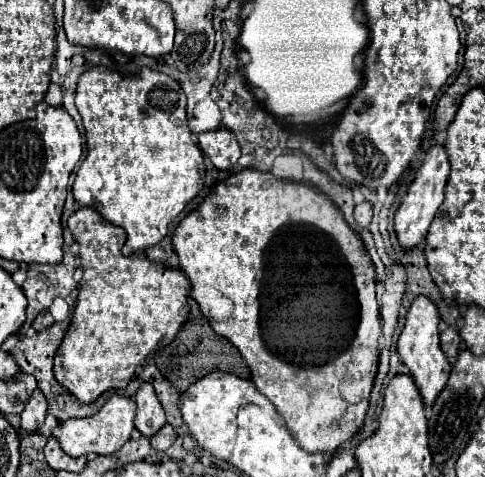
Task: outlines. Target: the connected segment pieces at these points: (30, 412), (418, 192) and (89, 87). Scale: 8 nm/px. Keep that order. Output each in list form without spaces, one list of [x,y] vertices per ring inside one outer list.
[[[36,388],[34,394],[32,394],[32,398],[28,400],[24,412],[20,414],[20,418],[22,418],[22,430],[26,430],[26,432],[36,432],[36,430],[44,424],[46,408],[48,408],[48,402],[46,402],[44,394]]]
[[[432,146],[428,150],[426,158],[422,160],[422,166],[418,168],[414,182],[410,184],[406,196],[402,198],[402,202],[394,214],[394,230],[396,230],[398,242],[404,250],[412,250],[414,246],[422,244],[422,240],[426,238],[426,232],[444,200],[444,188],[446,188],[448,174],[450,174],[450,164],[448,164],[444,146]]]
[[[98,66],[80,76],[76,86],[76,108],[86,128],[88,154],[76,174],[72,194],[80,206],[96,208],[108,222],[126,230],[128,240],[122,254],[140,254],[168,234],[170,222],[202,188],[202,172],[198,170],[198,164],[204,164],[204,154],[188,130],[186,94],[180,88],[180,82],[150,68],[142,68],[140,76],[122,76]]]

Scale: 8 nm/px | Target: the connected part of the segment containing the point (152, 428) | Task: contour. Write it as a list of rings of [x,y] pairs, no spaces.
[[[148,382],[142,384],[134,396],[134,402],[138,406],[136,428],[146,438],[154,436],[166,424],[166,416],[164,416],[164,410],[156,398],[156,392],[152,390],[152,384],[148,384]]]

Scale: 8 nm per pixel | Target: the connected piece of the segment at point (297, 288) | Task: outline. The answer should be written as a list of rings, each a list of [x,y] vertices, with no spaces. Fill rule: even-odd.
[[[246,168],[218,182],[214,190],[204,198],[204,202],[176,226],[172,234],[172,246],[180,258],[182,272],[192,282],[192,298],[198,302],[202,314],[208,318],[210,326],[220,336],[228,338],[240,350],[242,358],[250,366],[252,382],[266,398],[270,398],[270,402],[274,402],[276,410],[286,420],[288,428],[292,430],[296,442],[308,452],[334,452],[340,444],[350,440],[354,432],[360,430],[366,410],[368,410],[370,390],[372,390],[372,382],[378,368],[378,354],[380,354],[378,344],[380,344],[382,328],[380,328],[380,312],[378,312],[376,292],[374,292],[376,272],[374,272],[370,254],[366,252],[356,232],[346,224],[342,212],[330,202],[330,198],[322,194],[320,190],[310,188],[304,182],[284,180],[284,178],[276,178],[272,172]]]

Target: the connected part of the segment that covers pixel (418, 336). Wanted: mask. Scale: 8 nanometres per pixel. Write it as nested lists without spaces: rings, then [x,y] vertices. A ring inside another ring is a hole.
[[[418,296],[406,316],[406,324],[404,330],[398,338],[398,356],[400,360],[408,366],[410,376],[418,388],[418,392],[422,394],[422,402],[426,406],[432,406],[432,402],[438,398],[438,394],[442,392],[442,388],[448,382],[450,376],[450,362],[444,356],[444,352],[440,350],[440,334],[438,334],[438,324],[440,324],[440,316],[436,306],[426,298],[426,296]]]

